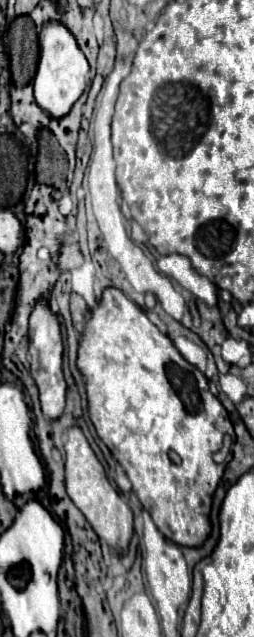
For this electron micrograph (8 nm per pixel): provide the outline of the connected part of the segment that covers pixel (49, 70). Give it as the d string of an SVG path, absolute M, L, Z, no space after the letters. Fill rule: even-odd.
M46 21L40 31L40 63L34 77L36 103L52 117L62 117L80 99L90 75L90 63L82 53L72 31L60 21Z

